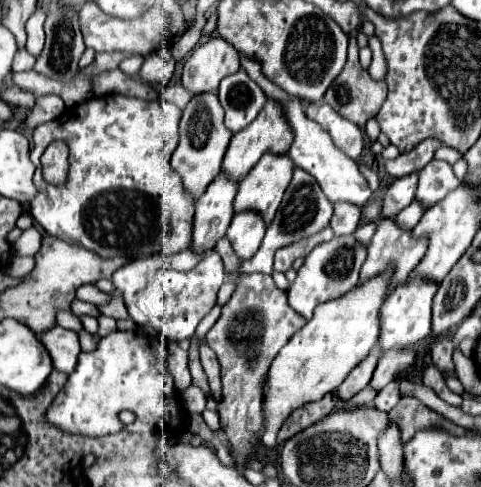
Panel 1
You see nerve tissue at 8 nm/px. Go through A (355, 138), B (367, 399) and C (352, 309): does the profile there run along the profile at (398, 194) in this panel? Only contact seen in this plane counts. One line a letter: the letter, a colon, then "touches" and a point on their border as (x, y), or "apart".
A: apart
B: apart
C: apart

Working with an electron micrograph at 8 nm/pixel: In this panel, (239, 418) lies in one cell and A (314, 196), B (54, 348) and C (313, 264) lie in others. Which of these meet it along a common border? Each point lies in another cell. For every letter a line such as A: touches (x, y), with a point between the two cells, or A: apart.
A: touches (254, 272)
B: apart
C: touches (292, 308)

